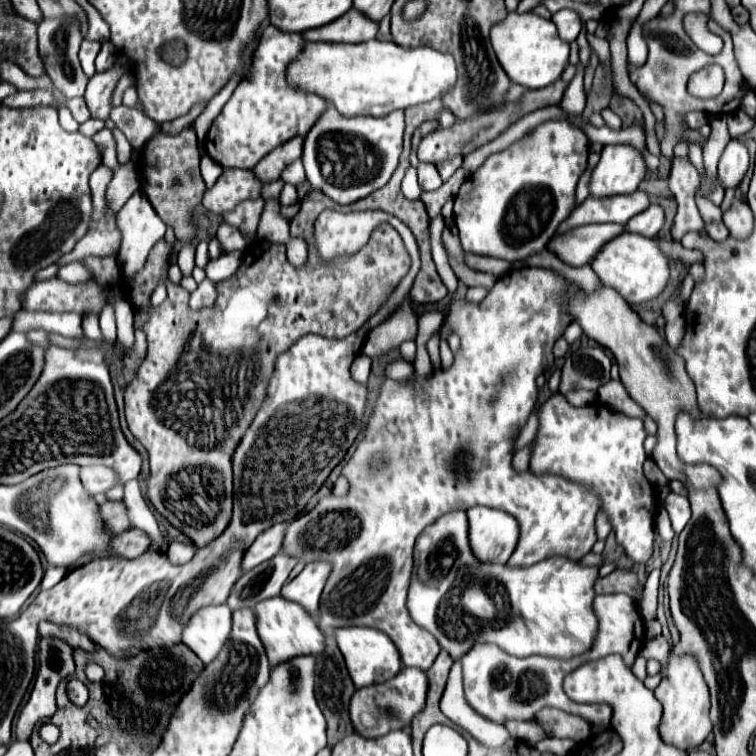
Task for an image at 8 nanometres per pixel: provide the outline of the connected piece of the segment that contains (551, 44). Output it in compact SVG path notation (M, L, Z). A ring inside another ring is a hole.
M508 13L508 17L502 23L496 23L494 31L490 31L490 39L506 75L512 83L522 87L546 87L558 81L568 65L570 45L558 37L556 25L552 21L534 13Z

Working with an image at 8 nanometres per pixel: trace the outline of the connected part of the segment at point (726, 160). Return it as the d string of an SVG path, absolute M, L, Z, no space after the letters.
M730 139L718 163L718 175L724 181L726 189L738 187L738 183L748 171L748 163L750 163L750 155L746 145L740 139Z

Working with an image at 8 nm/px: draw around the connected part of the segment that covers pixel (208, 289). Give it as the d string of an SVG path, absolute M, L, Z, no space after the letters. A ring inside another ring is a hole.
M206 277L202 283L198 283L196 291L190 293L190 307L192 309L208 307L208 305L212 305L216 301L216 295L218 295L216 293L216 283Z

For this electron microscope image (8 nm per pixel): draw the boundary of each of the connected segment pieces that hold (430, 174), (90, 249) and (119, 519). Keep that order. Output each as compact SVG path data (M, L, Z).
M420 163L418 165L418 183L420 183L422 191L436 191L442 185L442 179L434 165Z
M108 209L108 217L104 221L100 221L100 225L90 231L84 239L80 239L76 243L76 247L66 253L58 265L62 263L70 263L74 259L82 259L82 255L112 255L120 249L120 231L116 227L116 219L114 219L114 213Z
M108 501L104 503L102 507L110 507L110 519L106 519L106 513L102 511L102 517L104 517L104 523L106 523L106 531L110 531L110 535L118 535L126 529L130 529L130 523L128 523L128 517L126 517L126 507L118 501Z

